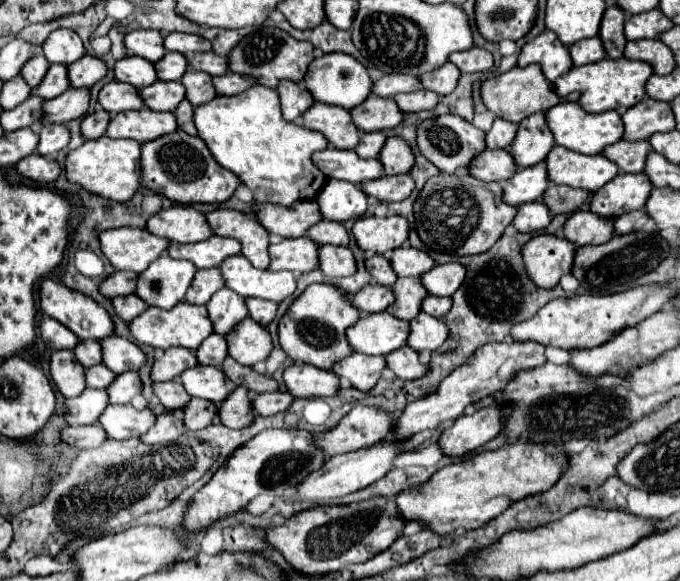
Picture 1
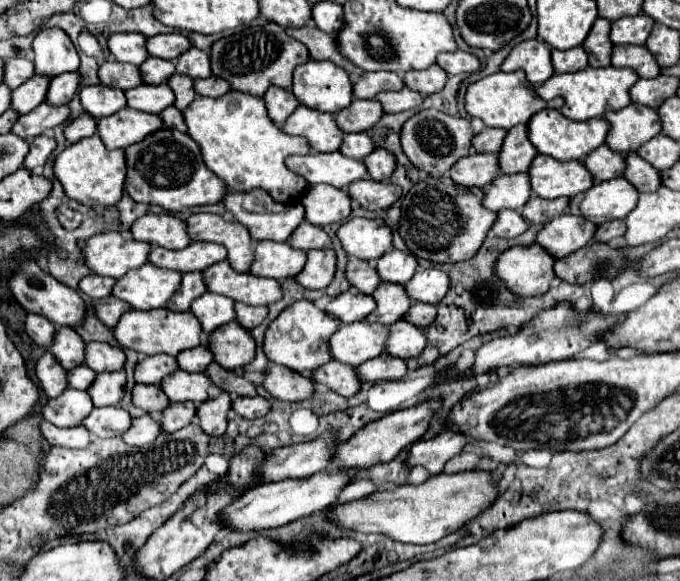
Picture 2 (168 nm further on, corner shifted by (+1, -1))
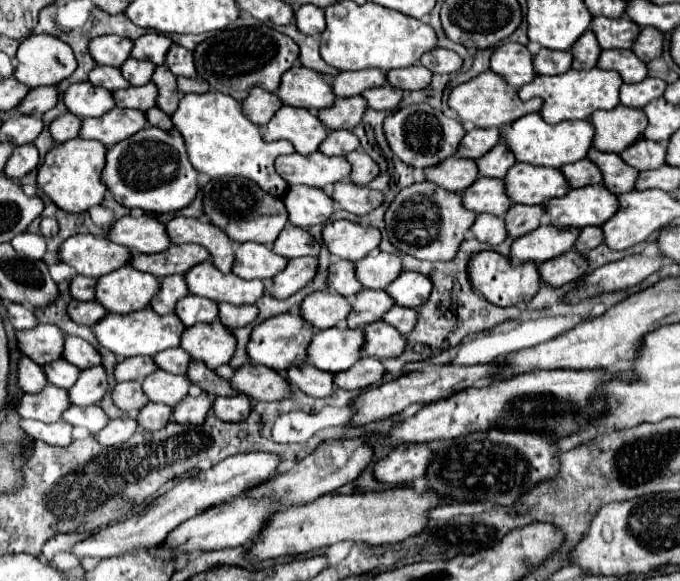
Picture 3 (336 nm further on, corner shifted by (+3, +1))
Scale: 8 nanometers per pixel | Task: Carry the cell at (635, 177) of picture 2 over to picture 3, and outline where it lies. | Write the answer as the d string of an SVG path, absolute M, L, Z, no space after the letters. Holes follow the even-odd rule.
M590 149L588 157L600 167L600 171L604 171L604 185L610 191L616 191L616 195L622 195L622 193L636 189L638 171L634 167L630 167L628 163L624 163L620 159L620 155Z

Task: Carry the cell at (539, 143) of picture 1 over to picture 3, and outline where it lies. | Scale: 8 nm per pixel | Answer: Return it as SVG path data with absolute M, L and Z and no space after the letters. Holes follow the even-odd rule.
M500 139L500 143L494 149L490 149L484 157L480 157L476 163L478 163L480 175L504 179L508 169L516 163L516 157L510 151L510 147L504 143L504 139Z

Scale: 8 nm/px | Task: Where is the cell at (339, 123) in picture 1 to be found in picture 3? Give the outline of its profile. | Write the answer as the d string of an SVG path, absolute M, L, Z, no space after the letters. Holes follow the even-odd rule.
M284 105L264 127L264 137L270 141L286 139L298 153L308 155L318 151L320 143L328 137L328 129L312 111Z

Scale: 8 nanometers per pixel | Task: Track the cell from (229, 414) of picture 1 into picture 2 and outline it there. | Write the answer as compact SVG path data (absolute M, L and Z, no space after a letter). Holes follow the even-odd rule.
M220 393L214 399L206 399L204 405L196 407L196 417L206 435L220 437L226 431L228 419L226 413L230 411L230 395Z

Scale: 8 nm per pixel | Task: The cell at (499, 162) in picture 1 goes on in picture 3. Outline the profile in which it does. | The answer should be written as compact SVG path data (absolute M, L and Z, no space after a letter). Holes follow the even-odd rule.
M448 157L444 163L426 169L426 175L430 181L442 185L444 189L462 193L476 181L478 165L474 159Z

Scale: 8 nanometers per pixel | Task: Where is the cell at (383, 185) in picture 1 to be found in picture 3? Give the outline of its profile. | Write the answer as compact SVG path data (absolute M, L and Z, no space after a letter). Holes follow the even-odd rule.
M340 181L334 185L332 199L340 203L342 209L354 215L366 215L384 203L384 195L370 191L368 187L356 185L352 181Z

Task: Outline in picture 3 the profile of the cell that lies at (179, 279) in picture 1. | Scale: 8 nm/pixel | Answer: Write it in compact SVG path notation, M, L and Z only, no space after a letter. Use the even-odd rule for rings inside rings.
M128 265L98 279L96 301L110 313L130 313L136 309L146 309L158 291L160 279L156 275Z

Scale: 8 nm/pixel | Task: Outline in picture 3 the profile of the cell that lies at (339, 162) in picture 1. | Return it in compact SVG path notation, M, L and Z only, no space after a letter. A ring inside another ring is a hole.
M316 151L310 155L280 155L276 159L276 171L288 181L288 185L326 187L350 179L352 165L344 157L328 157Z

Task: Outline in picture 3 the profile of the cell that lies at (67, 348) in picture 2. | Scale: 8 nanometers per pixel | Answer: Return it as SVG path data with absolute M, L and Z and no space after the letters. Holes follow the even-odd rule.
M40 325L32 331L18 331L18 347L24 355L34 359L40 365L62 359L64 353L64 331L56 325Z

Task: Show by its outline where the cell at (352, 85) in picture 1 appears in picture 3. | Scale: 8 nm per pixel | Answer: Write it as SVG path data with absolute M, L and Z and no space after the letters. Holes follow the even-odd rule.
M294 65L282 75L278 95L286 105L304 107L310 111L332 107L336 101L332 83L322 73L302 65Z

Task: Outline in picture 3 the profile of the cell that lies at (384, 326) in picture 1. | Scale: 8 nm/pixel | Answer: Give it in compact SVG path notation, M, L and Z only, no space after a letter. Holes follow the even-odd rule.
M324 329L316 331L308 347L308 363L314 367L340 373L352 367L364 355L362 329Z

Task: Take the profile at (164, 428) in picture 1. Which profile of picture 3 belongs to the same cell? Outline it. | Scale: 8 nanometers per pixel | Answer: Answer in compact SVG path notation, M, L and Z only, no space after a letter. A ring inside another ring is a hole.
M124 415L124 417L118 417L118 419L112 419L108 423L108 427L104 427L104 431L100 431L96 435L96 439L102 443L102 445L120 445L120 443L126 443L136 431L138 431L138 421L136 417L130 417L130 415Z

